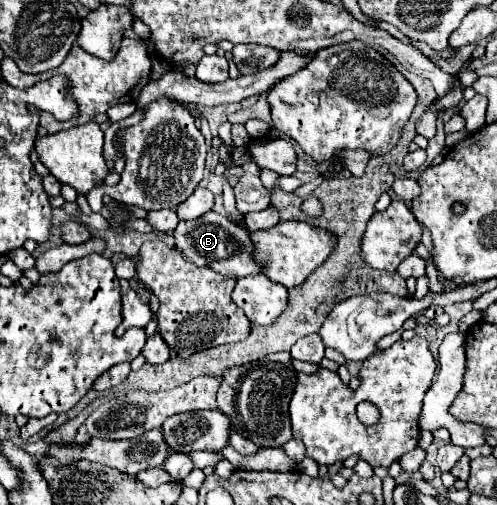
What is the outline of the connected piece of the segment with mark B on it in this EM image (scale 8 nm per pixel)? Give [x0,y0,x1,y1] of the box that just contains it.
[174,211,262,279]

